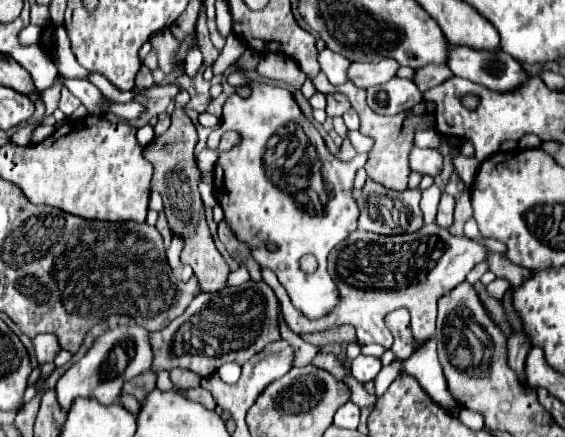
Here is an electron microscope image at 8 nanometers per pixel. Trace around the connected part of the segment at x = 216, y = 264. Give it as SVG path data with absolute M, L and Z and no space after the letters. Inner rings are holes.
M180 89L180 93L174 97L176 111L172 113L172 125L166 133L156 137L148 147L144 147L142 155L148 163L154 167L154 177L152 177L152 189L162 195L164 201L164 213L168 219L168 225L172 233L180 235L184 239L184 247L180 251L180 259L184 265L190 265L196 273L198 285L204 293L214 293L222 291L228 287L228 263L216 249L206 215L204 215L204 203L198 193L198 181L200 181L200 171L196 169L196 159L194 159L194 145L198 141L196 127L194 123L184 115L184 105L188 103L188 93Z

